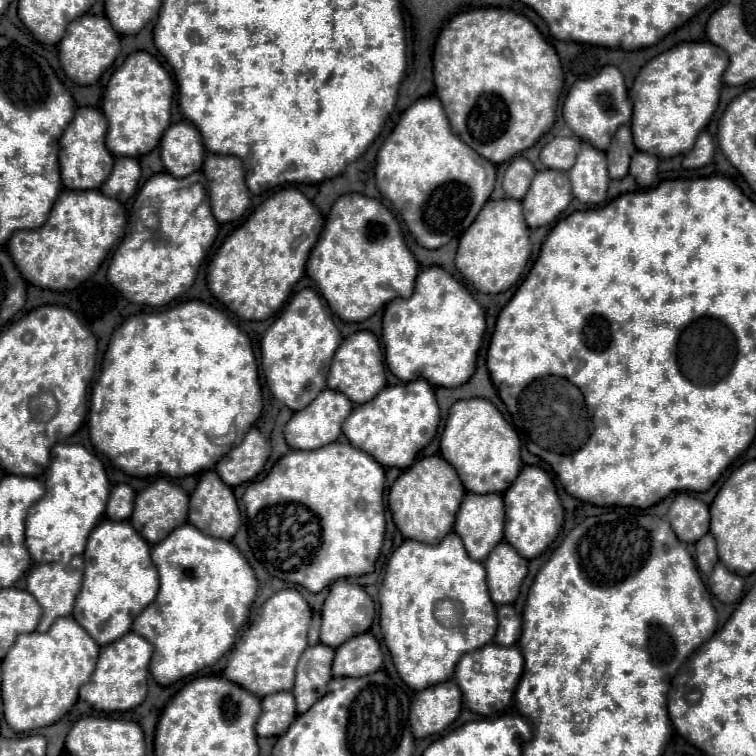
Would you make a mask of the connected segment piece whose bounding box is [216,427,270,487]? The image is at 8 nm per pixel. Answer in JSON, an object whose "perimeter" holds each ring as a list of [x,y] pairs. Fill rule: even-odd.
{"perimeter":[[[252,427],[242,439],[242,443],[230,449],[230,453],[226,453],[216,463],[216,473],[230,487],[242,485],[262,473],[268,455],[270,455],[268,439],[256,427]]]}

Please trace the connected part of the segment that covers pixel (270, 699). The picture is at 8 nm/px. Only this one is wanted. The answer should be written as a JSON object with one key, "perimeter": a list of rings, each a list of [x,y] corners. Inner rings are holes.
{"perimeter":[[[292,690],[266,695],[262,699],[262,715],[256,723],[256,733],[260,737],[282,735],[300,714],[296,711],[296,697]]]}

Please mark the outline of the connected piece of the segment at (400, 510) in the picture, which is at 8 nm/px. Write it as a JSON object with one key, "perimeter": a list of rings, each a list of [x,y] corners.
{"perimeter":[[[440,455],[422,457],[412,467],[402,471],[388,493],[388,507],[392,511],[394,523],[406,539],[436,545],[454,527],[456,511],[462,503],[466,489],[460,483],[456,469]]]}

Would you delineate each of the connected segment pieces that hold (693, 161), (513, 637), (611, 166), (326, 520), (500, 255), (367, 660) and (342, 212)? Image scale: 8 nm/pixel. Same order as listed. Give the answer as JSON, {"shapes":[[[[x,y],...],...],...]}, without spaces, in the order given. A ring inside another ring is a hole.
{"shapes":[[[[702,131],[696,139],[696,145],[694,149],[684,157],[682,161],[682,167],[684,169],[698,169],[698,167],[704,167],[712,161],[712,155],[714,155],[714,143],[712,143],[712,137]]],[[[512,605],[498,607],[498,631],[494,641],[504,647],[516,645],[516,641],[520,639],[520,631],[522,631],[522,619],[514,611],[514,607]]],[[[624,125],[616,131],[612,145],[606,151],[608,157],[608,173],[612,179],[622,179],[628,173],[628,165],[630,165],[630,157],[634,153],[634,143],[632,143],[632,133],[630,127]]],[[[330,443],[314,451],[286,453],[262,481],[250,483],[242,497],[254,557],[270,575],[298,583],[312,593],[322,591],[336,579],[360,577],[374,571],[386,531],[382,501],[385,484],[384,467],[372,455],[348,443]]],[[[498,199],[488,201],[476,221],[460,237],[456,267],[466,281],[470,281],[480,293],[502,293],[510,289],[522,275],[530,259],[530,229],[524,223],[520,201]]],[[[362,633],[342,643],[336,649],[332,675],[334,677],[360,677],[370,675],[382,667],[382,651],[374,635]]],[[[350,193],[332,205],[322,235],[310,253],[306,274],[342,321],[364,321],[384,309],[388,301],[412,295],[418,263],[406,249],[396,217],[378,199]]]]}

